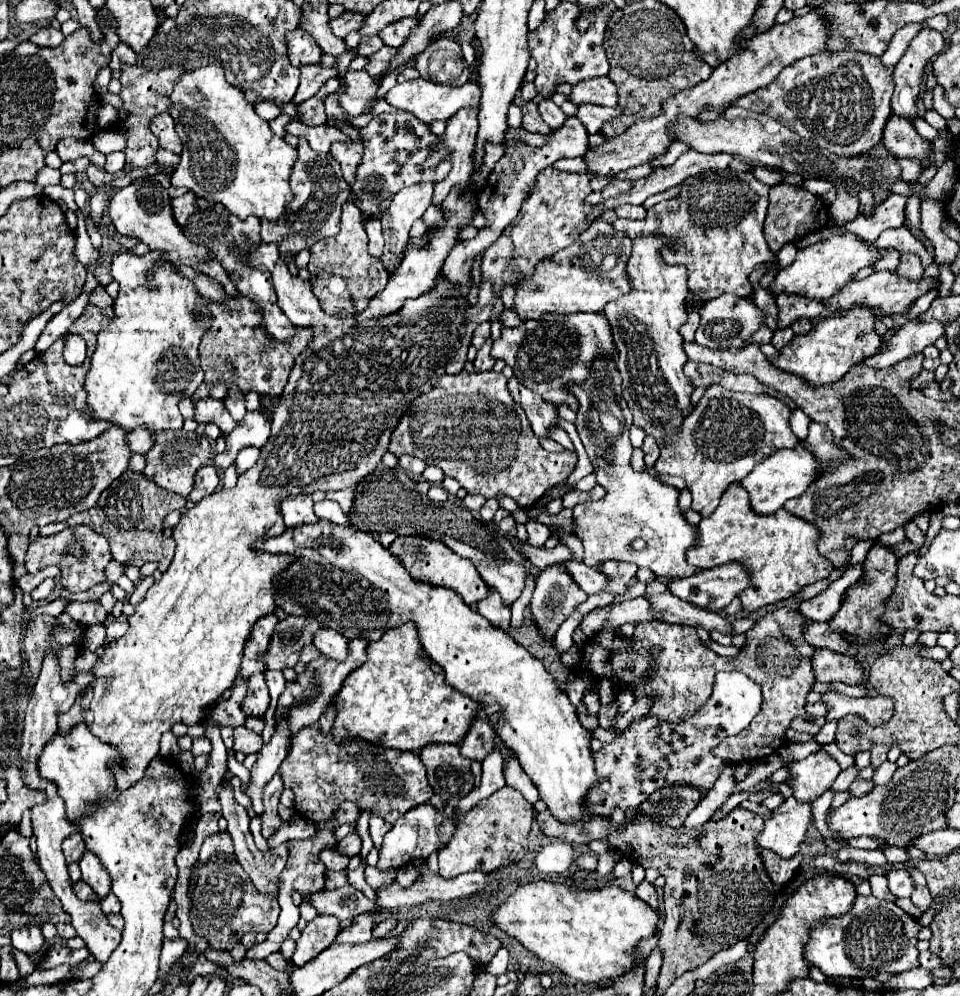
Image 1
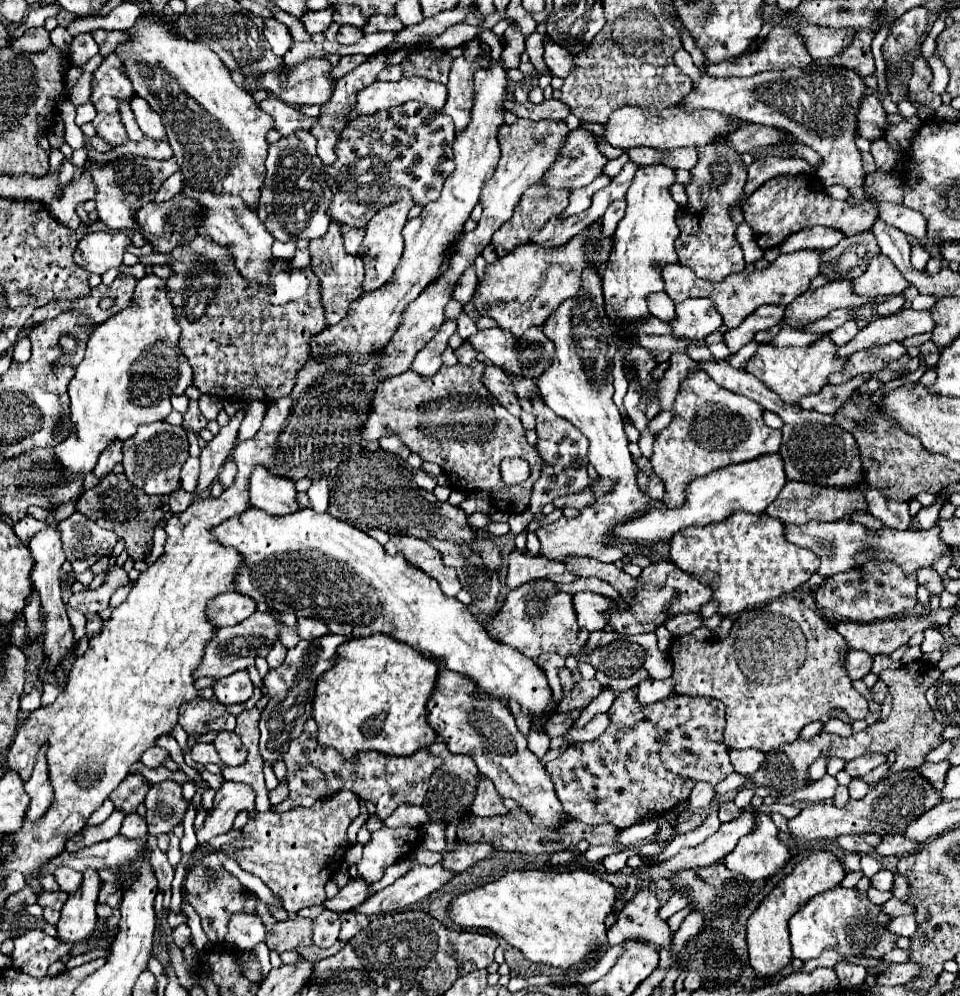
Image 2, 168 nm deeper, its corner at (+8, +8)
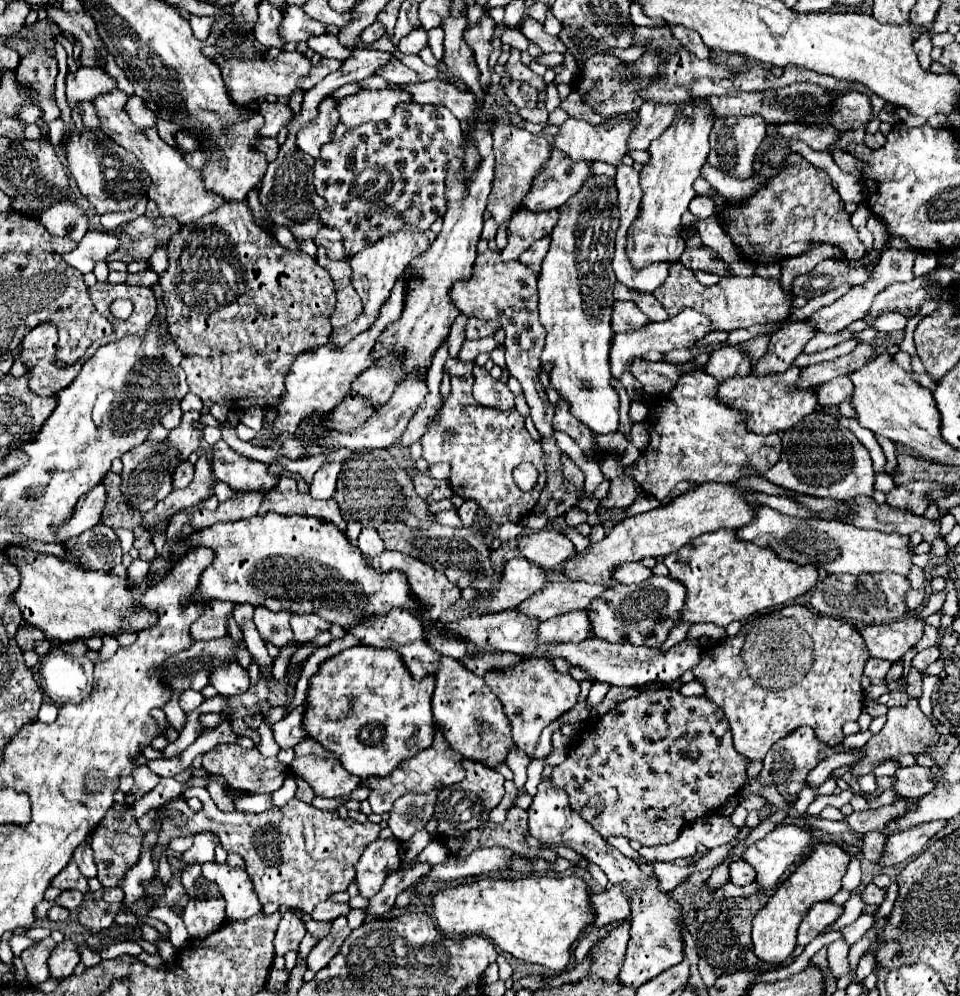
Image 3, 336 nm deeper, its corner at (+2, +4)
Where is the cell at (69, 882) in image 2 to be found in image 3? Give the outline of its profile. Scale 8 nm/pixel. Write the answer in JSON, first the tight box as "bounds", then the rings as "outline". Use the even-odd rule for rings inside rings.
{"bounds":[52,860,88,892],"outline":[[[70,860],[70,864],[52,880],[52,886],[60,888],[60,890],[78,890],[78,892],[88,892],[88,880],[80,874],[78,866],[74,860]]]}

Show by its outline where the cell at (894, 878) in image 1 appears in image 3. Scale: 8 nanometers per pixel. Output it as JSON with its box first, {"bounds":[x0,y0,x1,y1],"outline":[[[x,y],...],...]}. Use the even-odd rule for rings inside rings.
{"bounds":[862,884,886,906],"outline":[[[868,884],[868,886],[864,888],[864,892],[862,892],[864,904],[874,904],[874,906],[882,904],[884,896],[886,896],[886,888],[878,888],[876,884]]]}

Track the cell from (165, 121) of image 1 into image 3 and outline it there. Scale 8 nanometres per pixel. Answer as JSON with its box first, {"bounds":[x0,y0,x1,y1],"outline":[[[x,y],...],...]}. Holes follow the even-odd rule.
{"bounds":[124,96,156,128],"outline":[[[132,96],[132,98],[126,102],[124,110],[128,112],[130,120],[132,120],[136,126],[140,126],[140,128],[152,128],[152,126],[156,126],[156,114],[144,104],[142,98]]]}

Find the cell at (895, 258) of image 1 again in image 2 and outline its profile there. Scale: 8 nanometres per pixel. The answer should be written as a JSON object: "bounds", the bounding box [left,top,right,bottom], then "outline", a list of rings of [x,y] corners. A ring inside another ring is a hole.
{"bounds":[820,234,880,278],"outline":[[[860,234],[854,238],[844,238],[834,248],[822,254],[820,276],[836,276],[836,278],[858,278],[866,272],[868,260],[880,252],[874,236]]]}

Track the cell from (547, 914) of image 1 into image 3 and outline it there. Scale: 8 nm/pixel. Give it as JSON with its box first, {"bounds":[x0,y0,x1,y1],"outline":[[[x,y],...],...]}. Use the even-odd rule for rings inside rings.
{"bounds":[434,876,594,972],"outline":[[[528,876],[520,880],[480,878],[470,884],[446,888],[434,896],[434,914],[446,934],[484,934],[514,958],[562,972],[574,942],[594,926],[590,890],[582,878]]]}

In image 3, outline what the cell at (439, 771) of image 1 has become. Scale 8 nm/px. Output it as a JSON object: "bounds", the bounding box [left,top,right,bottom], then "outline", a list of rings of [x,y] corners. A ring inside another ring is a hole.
{"bounds":[434,760,504,836],"outline":[[[462,760],[462,768],[466,770],[466,778],[450,788],[444,788],[440,794],[438,794],[438,800],[436,800],[436,808],[434,808],[434,818],[438,820],[438,832],[436,836],[448,832],[448,830],[470,830],[470,828],[476,828],[480,826],[482,822],[488,820],[488,812],[498,806],[498,802],[502,800],[504,796],[504,776],[492,768],[486,768],[482,766],[480,762],[474,762],[474,760]]]}

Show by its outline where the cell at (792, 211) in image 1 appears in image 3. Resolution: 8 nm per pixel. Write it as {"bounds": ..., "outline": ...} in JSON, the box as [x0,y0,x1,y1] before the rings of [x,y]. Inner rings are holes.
{"bounds":[720,152,866,264],"outline":[[[796,152],[788,154],[788,162],[790,166],[786,170],[770,178],[766,186],[760,188],[754,196],[750,196],[742,206],[726,204],[726,208],[720,214],[720,220],[726,232],[730,232],[732,240],[740,246],[742,256],[750,258],[756,264],[770,264],[770,262],[778,262],[778,260],[802,254],[818,242],[828,242],[828,244],[840,246],[846,258],[862,258],[866,254],[866,248],[858,238],[858,230],[850,224],[850,214],[844,210],[844,202],[840,200],[838,192],[832,188],[832,182],[826,176],[826,172],[820,168],[814,168]]]}

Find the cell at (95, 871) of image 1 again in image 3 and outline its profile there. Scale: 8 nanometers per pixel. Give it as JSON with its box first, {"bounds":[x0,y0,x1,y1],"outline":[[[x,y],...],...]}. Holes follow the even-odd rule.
{"bounds":[48,940,80,978],"outline":[[[64,940],[64,942],[60,942],[56,948],[54,948],[54,952],[52,952],[52,956],[50,956],[50,960],[48,960],[50,964],[50,974],[52,976],[56,976],[56,978],[66,978],[66,976],[70,976],[72,974],[72,970],[76,968],[76,964],[80,962],[80,954],[78,954],[78,944],[74,944],[72,940]]]}

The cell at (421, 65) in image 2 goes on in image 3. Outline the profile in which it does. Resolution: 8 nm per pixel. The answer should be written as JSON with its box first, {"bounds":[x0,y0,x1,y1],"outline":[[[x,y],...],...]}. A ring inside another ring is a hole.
{"bounds":[376,58,420,84],"outline":[[[396,58],[380,68],[376,74],[380,74],[382,78],[386,78],[388,82],[394,82],[394,84],[412,84],[412,82],[420,82],[420,74],[408,66],[404,66],[402,62],[398,62]]]}

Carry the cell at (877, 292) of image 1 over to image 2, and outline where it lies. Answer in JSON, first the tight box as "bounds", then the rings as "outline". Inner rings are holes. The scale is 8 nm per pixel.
{"bounds":[784,280,870,328],"outline":[[[838,280],[828,282],[818,290],[808,290],[802,296],[798,296],[792,304],[786,306],[784,320],[792,328],[806,328],[808,324],[826,318],[832,310],[838,308],[856,308],[856,306],[868,306],[870,300],[866,296],[856,296],[852,292],[850,280]]]}

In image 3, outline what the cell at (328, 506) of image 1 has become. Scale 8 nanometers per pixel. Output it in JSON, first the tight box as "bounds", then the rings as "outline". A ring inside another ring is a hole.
{"bounds":[310,462,342,500],"outline":[[[332,462],[322,466],[314,474],[314,480],[310,484],[310,496],[314,496],[316,500],[330,500],[334,496],[334,488],[336,488],[340,468],[342,468],[340,464],[332,464]]]}

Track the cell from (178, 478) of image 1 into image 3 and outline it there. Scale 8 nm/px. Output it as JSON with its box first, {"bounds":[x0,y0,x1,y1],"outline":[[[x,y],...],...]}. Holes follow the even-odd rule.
{"bounds":[122,440,180,512],"outline":[[[162,440],[162,442],[144,442],[136,448],[132,448],[130,452],[126,452],[122,456],[122,494],[126,496],[126,500],[140,508],[142,512],[148,512],[150,508],[154,508],[154,504],[158,504],[160,500],[164,500],[168,496],[168,492],[172,490],[172,476],[174,476],[174,468],[180,462],[180,454],[176,452],[178,448],[174,448],[174,444],[170,444],[170,440]]]}

